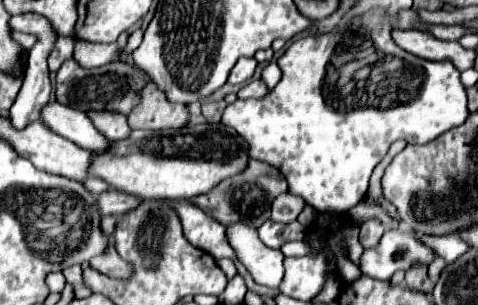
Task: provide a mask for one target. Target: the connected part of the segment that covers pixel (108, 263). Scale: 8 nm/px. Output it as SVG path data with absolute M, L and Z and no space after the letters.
M108 251L108 255L100 255L90 263L92 269L102 271L104 275L112 277L112 279L122 279L128 281L132 277L132 265L124 263L124 259L120 259L116 255L116 251Z

